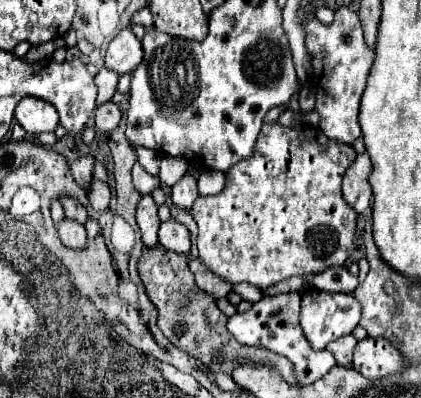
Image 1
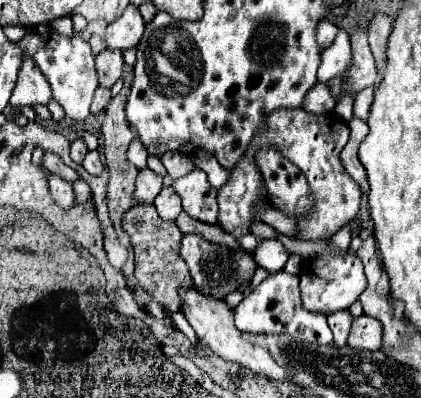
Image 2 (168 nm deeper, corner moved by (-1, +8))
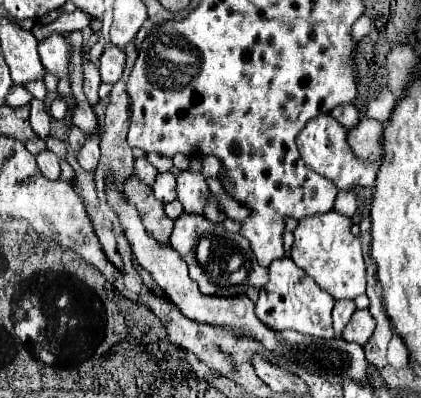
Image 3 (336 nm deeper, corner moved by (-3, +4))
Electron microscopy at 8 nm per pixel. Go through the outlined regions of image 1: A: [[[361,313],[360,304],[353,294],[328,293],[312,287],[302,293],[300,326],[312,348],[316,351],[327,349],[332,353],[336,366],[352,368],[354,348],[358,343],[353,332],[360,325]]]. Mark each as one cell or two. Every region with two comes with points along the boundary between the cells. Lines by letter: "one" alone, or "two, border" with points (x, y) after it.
A: two, border (352, 334), (350, 333), (333, 340), (327, 348)

